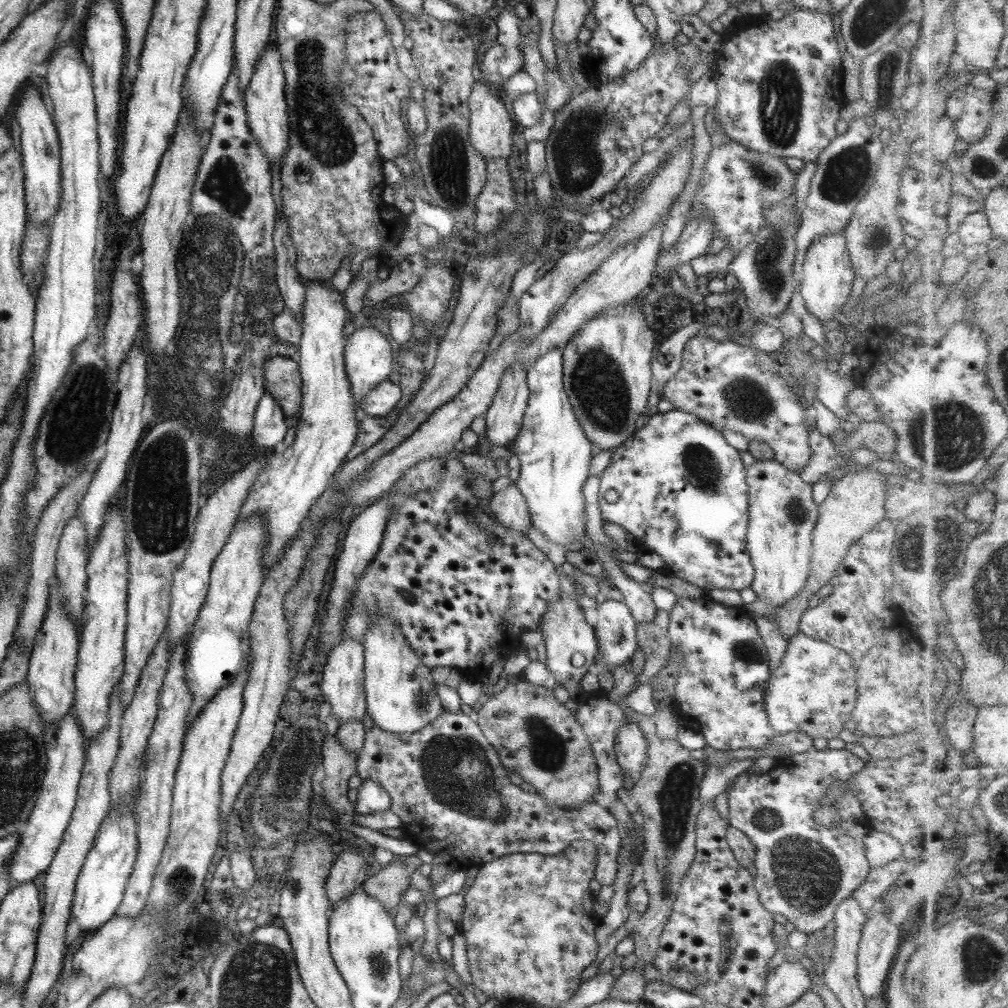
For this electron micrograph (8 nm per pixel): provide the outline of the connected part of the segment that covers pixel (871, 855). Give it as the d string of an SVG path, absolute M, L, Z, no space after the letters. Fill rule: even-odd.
M870 829L863 838L864 856L869 869L885 865L885 863L901 859L900 843L891 835Z

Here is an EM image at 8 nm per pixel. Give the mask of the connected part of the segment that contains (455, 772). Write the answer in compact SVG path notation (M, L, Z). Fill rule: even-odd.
M442 710L439 717L411 734L383 732L375 724L366 722L363 746L355 760L355 768L359 778L373 780L385 788L390 796L389 809L401 820L403 836L411 837L418 848L433 856L427 877L430 888L434 888L450 869L464 871L467 867L514 853L553 856L577 839L591 841L597 847L593 876L600 886L611 886L615 880L622 832L612 815L593 801L577 809L555 807L547 804L534 790L522 791L519 785L513 785L507 777L508 771L501 765L475 719L461 711L447 713Z

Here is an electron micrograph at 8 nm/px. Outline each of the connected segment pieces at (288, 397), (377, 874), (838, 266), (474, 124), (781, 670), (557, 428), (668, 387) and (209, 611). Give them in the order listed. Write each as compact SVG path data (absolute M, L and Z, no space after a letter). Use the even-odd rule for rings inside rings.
M274 354L262 365L262 370L263 378L266 378L263 388L273 396L288 421L293 422L295 412L299 412L302 397L298 364L287 357Z
M416 855L395 857L387 866L372 870L360 888L388 911L396 907L400 895L409 887L410 875L420 864L422 862Z
M842 232L817 238L809 244L803 256L803 280L800 283L799 294L803 298L806 311L821 323L831 320L835 314L841 312L841 307L851 290L855 272L849 260L849 252L845 248L845 241L847 238Z
M475 80L468 97L468 126L470 146L472 150L484 161L503 158L505 160L512 154L511 120L506 112L501 97L489 92L486 83Z
M801 632L791 636L786 644L785 654L779 666L770 670L761 694L773 734L805 732L812 739L837 737L845 722L852 718L856 700L855 667L851 657Z
M561 348L541 354L528 367L527 406L511 451L519 461L519 477L514 483L523 495L533 527L549 542L572 550L585 538L585 503L581 488L589 474L594 447L575 420L575 412L563 388L562 372Z
M700 332L693 335L685 341L680 370L668 378L659 394L673 404L673 409L693 414L715 430L727 428L731 432L739 432L747 440L765 442L773 451L773 458L787 470L799 472L811 459L808 429L805 424L806 408L798 400L796 390L777 373L773 374L759 366L752 348L746 346L742 340L715 341Z
M255 514L236 520L225 544L211 564L204 603L192 624L189 640L186 640L183 678L192 700L188 707L185 731L211 698L214 698L215 692L225 688L237 674L247 668L250 654L248 627L265 576L260 564L265 541L267 530L263 518Z

